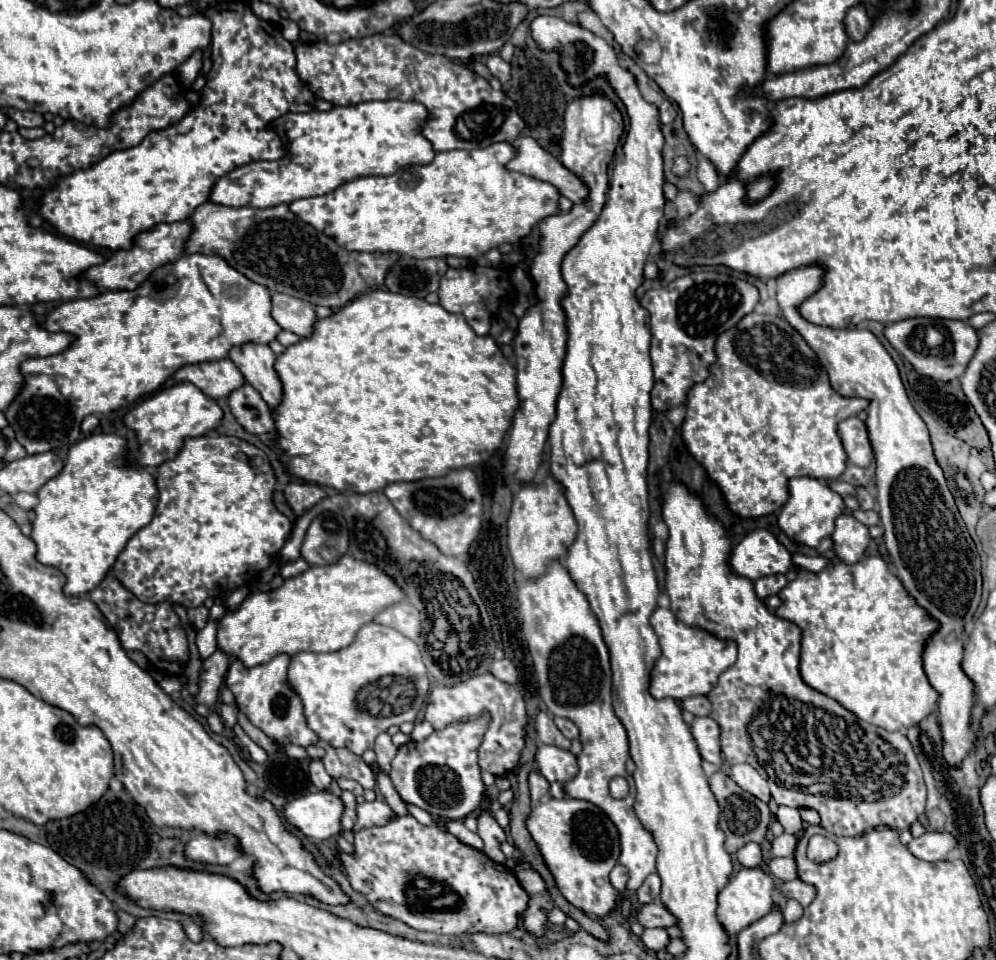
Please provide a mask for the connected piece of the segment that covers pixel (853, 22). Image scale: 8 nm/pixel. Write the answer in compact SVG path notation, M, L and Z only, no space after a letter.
M858 5L858 7L848 11L846 31L848 31L850 41L862 41L866 37L866 33L870 31L870 21L868 21L866 9L862 5Z

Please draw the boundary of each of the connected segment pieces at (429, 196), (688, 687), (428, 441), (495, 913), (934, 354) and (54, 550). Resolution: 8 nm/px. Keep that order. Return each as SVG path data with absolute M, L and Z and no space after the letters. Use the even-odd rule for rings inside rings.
M506 141L488 145L484 149L474 149L474 157L458 149L446 151L438 153L430 165L412 167L410 171L404 169L390 177L360 177L340 185L328 195L298 199L290 203L290 209L304 223L326 233L346 251L394 251L414 259L448 255L476 259L504 243L518 243L538 221L560 213L560 191L554 185L506 169L506 163L514 155L516 147Z
M658 607L652 613L650 623L662 647L662 655L654 665L650 683L650 693L656 699L672 697L676 701L682 701L686 697L706 695L718 683L718 677L736 661L736 641L720 639L700 627L684 625L680 619L674 617L670 609Z
M376 289L372 293L360 295L356 301L348 303L344 309L334 313L332 317L316 321L314 335L300 339L296 345L290 345L276 359L276 371L284 385L284 399L274 409L276 429L280 439L276 447L282 449L282 461L294 477L306 479L308 483L328 485L338 491L354 491L354 493L372 493L384 489L388 483L396 481L420 481L424 477L442 477L460 467L476 467L486 463L492 453L496 453L504 435L512 425L514 411L518 409L516 397L516 369L508 363L500 347L490 335L476 335L472 327L466 323L462 315L448 313L440 305L426 303L418 297L406 297L400 293L390 293L386 289Z
M412 815L398 817L384 827L358 831L354 835L354 849L354 855L340 853L352 889L364 893L366 899L384 915L400 919L418 931L442 935L474 935L478 931L508 933L518 925L520 915L526 909L526 891L506 865L490 861L482 851L460 843L448 831L418 823Z
M904 319L886 327L884 335L892 343L892 347L904 355L912 367L934 381L948 383L950 379L960 377L966 371L976 347L978 347L978 333L972 325L964 321L946 321L946 319Z
M98 433L98 435L90 435L90 437L80 439L78 443L74 443L74 445L70 447L68 459L66 459L66 465L64 465L62 473L60 473L58 477L50 479L46 485L42 485L40 491L38 491L40 503L38 503L36 509L34 509L36 517L34 517L34 521L32 521L32 525L34 525L34 529L32 529L32 539L34 539L36 547L38 547L36 559L38 559L40 563L44 563L44 565L52 565L52 567L60 569L60 571L66 575L66 585L64 585L64 593L66 593L66 595L82 595L82 593L92 591L92 589L94 589L96 585L100 585L100 581L106 577L106 573L108 573L108 569L114 565L118 553L126 547L126 541L128 541L138 529L142 529L144 525L148 525L148 523L152 521L154 511L156 511L156 503L158 503L158 501L156 501L156 491L158 491L158 489L156 489L156 481L154 481L152 473L150 473L146 467L132 465L132 463L128 461L128 447L126 447L126 439L124 439L124 437L120 437L120 435L116 435L116 433Z

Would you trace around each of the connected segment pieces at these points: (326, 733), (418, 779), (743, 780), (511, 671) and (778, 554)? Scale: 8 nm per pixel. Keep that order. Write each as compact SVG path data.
M378 623L364 625L354 643L336 653L294 655L288 679L304 703L310 729L332 747L346 747L358 755L372 749L376 735L384 733L390 725L414 721L424 705L430 683L418 645L396 629Z
M484 713L478 721L470 721L466 725L448 725L442 731L434 731L428 739L424 739L420 743L410 741L410 743L402 745L396 753L396 757L392 761L392 769L390 769L392 783L398 791L398 795L402 797L402 801L416 805L440 819L464 819L468 813L480 809L486 787L480 779L480 769L478 769L478 745L482 743L482 733L486 731L488 721L490 721L490 717L488 717L488 713Z
M742 763L742 765L734 765L732 767L732 779L748 793L752 793L754 797L758 797L760 801L768 803L770 801L770 789L766 779L750 765Z
M510 659L494 661L494 663L492 663L492 669L490 669L490 673L492 673L496 679L500 679L500 681L504 681L504 683L508 683L508 685L514 685L514 683L518 681L516 667L512 665L512 661L510 661Z
M758 529L744 537L742 543L734 547L730 565L734 573L744 575L752 581L764 575L786 575L794 567L788 549L778 543L778 539L766 529Z

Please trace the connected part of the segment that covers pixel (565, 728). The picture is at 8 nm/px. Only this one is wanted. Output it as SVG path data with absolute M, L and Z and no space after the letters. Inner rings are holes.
M554 717L554 723L556 723L556 727L562 731L564 737L568 737L568 739L576 739L576 737L578 737L578 727L576 727L570 719Z

